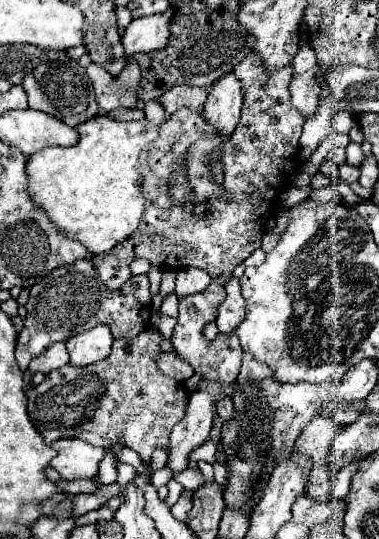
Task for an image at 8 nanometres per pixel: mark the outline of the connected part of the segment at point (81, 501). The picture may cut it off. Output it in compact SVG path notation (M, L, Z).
M100 485L100 491L96 495L74 495L72 513L78 517L78 515L84 515L88 511L100 509L114 495L118 495L118 485Z

